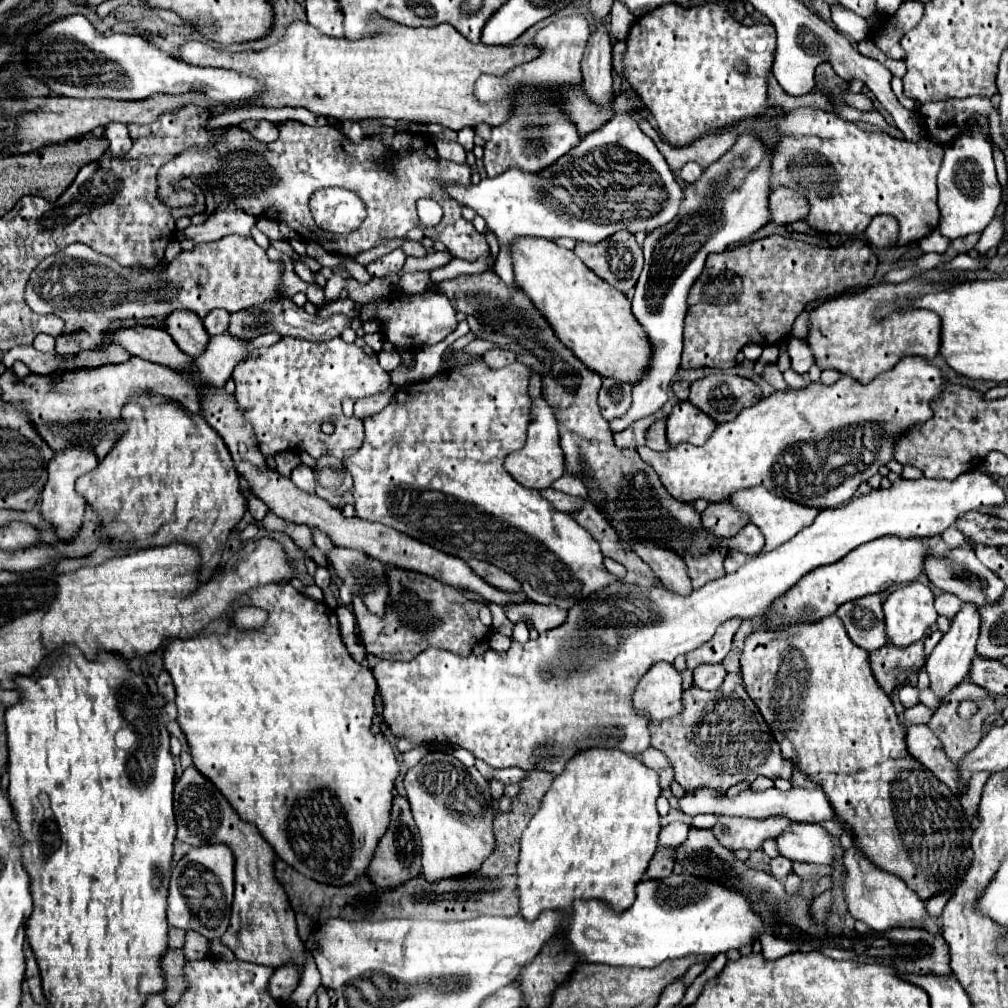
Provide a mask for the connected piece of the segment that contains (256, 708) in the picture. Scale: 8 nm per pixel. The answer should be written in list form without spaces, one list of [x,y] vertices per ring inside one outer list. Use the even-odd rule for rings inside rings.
[[[279,584],[279,586],[259,586],[259,590],[251,590],[251,602],[255,606],[269,612],[267,626],[263,630],[243,634],[239,630],[231,630],[231,626],[219,626],[219,630],[211,630],[211,634],[203,634],[195,640],[179,640],[169,638],[167,648],[163,652],[163,666],[171,674],[176,692],[175,704],[179,710],[177,722],[181,730],[187,736],[193,764],[195,768],[211,778],[215,786],[221,790],[225,798],[229,798],[231,806],[239,812],[243,820],[255,822],[263,838],[273,846],[273,850],[279,854],[281,860],[285,860],[289,866],[299,870],[301,874],[315,878],[319,882],[331,882],[335,886],[353,882],[355,876],[367,872],[367,862],[371,860],[371,850],[375,850],[375,842],[383,836],[383,830],[387,830],[389,822],[389,810],[391,810],[391,790],[393,782],[399,774],[399,764],[395,760],[395,752],[391,744],[385,738],[379,738],[379,734],[371,734],[375,704],[373,696],[377,692],[375,678],[371,670],[363,664],[357,664],[349,654],[345,644],[341,642],[339,634],[339,622],[335,618],[333,608],[325,602],[315,602],[307,598],[305,594],[297,592],[291,584]]]

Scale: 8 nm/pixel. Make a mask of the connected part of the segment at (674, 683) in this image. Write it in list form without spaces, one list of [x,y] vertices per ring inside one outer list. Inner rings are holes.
[[[657,662],[643,676],[635,690],[635,706],[653,720],[663,720],[683,712],[683,678],[669,662]]]

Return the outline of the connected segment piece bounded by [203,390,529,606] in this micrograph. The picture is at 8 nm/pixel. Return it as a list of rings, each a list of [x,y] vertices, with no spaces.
[[[211,390],[211,394],[207,394],[207,398],[203,398],[203,414],[207,418],[207,422],[221,434],[221,438],[225,440],[235,468],[237,472],[247,478],[247,482],[251,482],[251,492],[261,498],[271,512],[275,512],[279,518],[293,522],[293,524],[307,524],[311,530],[319,530],[323,534],[329,536],[329,540],[335,546],[343,546],[343,548],[351,548],[351,550],[359,550],[375,560],[381,560],[383,564],[391,564],[391,566],[399,566],[405,570],[419,570],[423,574],[431,574],[433,578],[437,578],[443,584],[455,586],[459,590],[467,590],[473,594],[479,594],[483,600],[487,602],[495,602],[501,606],[511,606],[511,604],[523,604],[529,602],[529,598],[523,594],[523,590],[517,592],[505,592],[499,590],[495,586],[489,586],[483,578],[479,578],[477,574],[471,572],[471,568],[467,566],[467,562],[463,558],[451,556],[451,554],[443,554],[431,546],[427,546],[425,542],[419,542],[399,530],[391,530],[389,526],[383,526],[379,522],[369,522],[357,516],[343,516],[341,510],[329,506],[323,498],[315,496],[315,494],[303,494],[301,490],[295,490],[295,484],[289,478],[283,478],[279,472],[269,470],[265,464],[263,454],[259,454],[259,448],[255,446],[255,436],[251,434],[251,426],[247,426],[245,418],[239,414],[237,402],[233,398],[233,394],[227,394],[225,390]]]

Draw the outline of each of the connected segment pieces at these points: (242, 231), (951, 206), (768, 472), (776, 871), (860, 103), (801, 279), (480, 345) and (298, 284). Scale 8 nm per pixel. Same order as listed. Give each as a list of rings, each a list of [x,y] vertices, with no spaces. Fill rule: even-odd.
[[[219,206],[213,216],[209,216],[199,226],[187,226],[185,230],[177,232],[177,238],[191,238],[193,244],[201,242],[213,242],[221,240],[223,236],[237,234],[243,238],[251,238],[251,226],[255,224],[255,218],[249,214],[243,214],[241,210],[235,210],[235,206]]]
[[[965,132],[959,134],[955,140],[943,146],[945,156],[941,162],[941,170],[937,174],[937,188],[939,188],[939,210],[941,220],[937,230],[949,238],[963,238],[975,232],[983,232],[985,226],[991,222],[997,204],[1001,200],[1001,184],[995,174],[991,142],[981,132]]]
[[[909,356],[901,358],[895,368],[879,374],[869,384],[861,384],[855,378],[841,374],[841,378],[829,386],[823,382],[809,382],[809,386],[801,390],[777,390],[771,396],[761,398],[757,404],[743,408],[735,420],[719,424],[715,434],[703,446],[679,444],[667,452],[655,452],[647,446],[639,446],[637,452],[647,464],[655,468],[669,494],[683,502],[693,502],[695,498],[711,498],[711,502],[719,502],[719,498],[725,498],[735,490],[767,486],[767,490],[773,494],[803,506],[835,508],[849,500],[863,482],[879,472],[883,464],[893,460],[895,444],[903,438],[903,434],[907,434],[907,430],[933,418],[931,400],[941,394],[945,384],[947,376],[941,368],[931,364],[927,358]],[[851,422],[881,424],[881,436],[875,438],[877,444],[871,456],[865,456],[867,448],[863,440],[843,442],[843,430],[851,428]]]
[[[777,856],[771,860],[769,864],[769,872],[771,876],[775,876],[777,880],[785,880],[785,876],[792,870],[792,861],[789,858],[783,858],[783,856]]]
[[[847,94],[845,96],[845,102],[861,112],[871,112],[873,110],[873,100],[867,96],[867,94]]]
[[[771,234],[761,240],[753,240],[749,244],[719,254],[709,254],[705,270],[697,278],[689,294],[681,368],[701,368],[701,366],[729,368],[735,364],[737,352],[745,344],[753,342],[753,334],[755,334],[755,344],[761,346],[769,344],[769,334],[771,334],[771,344],[779,344],[781,338],[787,340],[791,336],[795,318],[809,302],[819,300],[823,296],[833,296],[835,292],[847,286],[859,286],[863,282],[869,282],[875,276],[875,268],[877,268],[877,258],[869,242],[861,238],[847,240],[835,248],[825,248],[825,246],[811,246],[799,240],[783,238],[779,234]]]
[[[473,340],[471,344],[467,344],[463,350],[467,352],[467,354],[485,354],[487,350],[493,350],[493,348],[497,348],[495,346],[495,342],[489,342],[489,340]]]
[[[285,268],[281,282],[279,282],[279,294],[291,298],[297,292],[305,292],[305,290],[307,290],[307,282],[303,282],[291,268]]]

